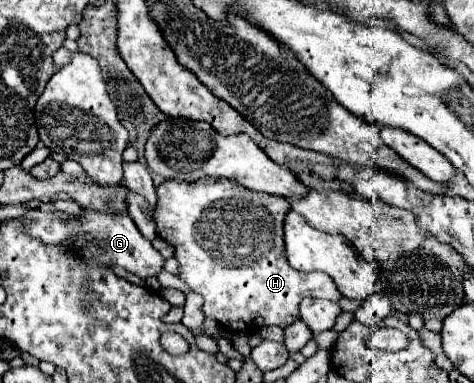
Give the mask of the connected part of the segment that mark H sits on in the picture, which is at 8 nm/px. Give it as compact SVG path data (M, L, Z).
M201 178L193 184L165 180L157 188L157 234L171 242L177 250L177 260L181 264L179 278L189 284L189 288L203 296L203 312L207 318L213 318L227 332L253 334L261 326L289 326L299 318L299 302L305 296L317 296L327 300L341 300L341 294L327 274L303 274L289 266L285 260L285 242L283 242L283 220L289 212L289 202L279 196L265 192L253 192L245 186L239 186L227 178Z

